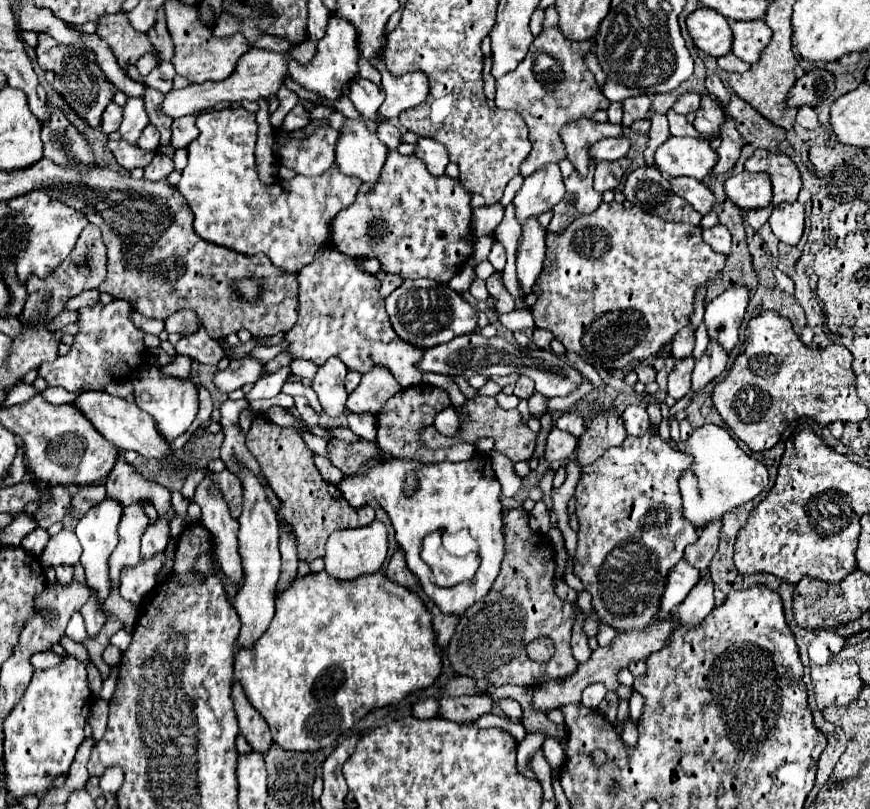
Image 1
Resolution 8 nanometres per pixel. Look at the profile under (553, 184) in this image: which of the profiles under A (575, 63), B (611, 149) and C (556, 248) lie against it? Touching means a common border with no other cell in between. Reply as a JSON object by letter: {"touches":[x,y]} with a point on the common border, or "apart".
{"A":{"touches":[541,168]},"B":"apart","C":"apart"}

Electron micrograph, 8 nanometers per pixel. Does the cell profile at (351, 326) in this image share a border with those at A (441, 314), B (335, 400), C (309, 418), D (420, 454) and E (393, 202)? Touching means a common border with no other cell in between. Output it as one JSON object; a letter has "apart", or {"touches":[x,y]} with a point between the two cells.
{"A":{"touches":[395,330]},"B":{"touches":[339,358]},"C":"apart","D":{"touches":[412,386]},"E":{"touches":[345,253]}}

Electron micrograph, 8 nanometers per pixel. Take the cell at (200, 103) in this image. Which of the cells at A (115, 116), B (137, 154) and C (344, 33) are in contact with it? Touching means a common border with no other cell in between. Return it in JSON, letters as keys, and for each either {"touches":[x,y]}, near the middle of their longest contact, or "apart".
{"A":"apart","B":"apart","C":{"touches":[286,64]}}

